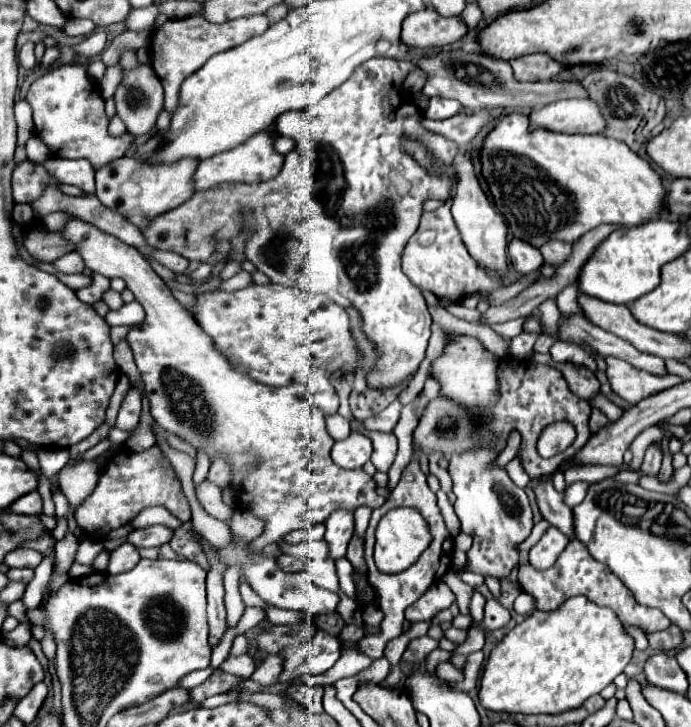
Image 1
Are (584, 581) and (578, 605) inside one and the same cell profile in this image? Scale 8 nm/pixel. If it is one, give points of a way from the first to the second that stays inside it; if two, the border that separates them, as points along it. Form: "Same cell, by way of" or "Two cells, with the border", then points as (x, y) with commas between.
Two cells, with the border (539, 610), (555, 611), (565, 600), (571, 599), (573, 596), (583, 595), (599, 606), (611, 608), (617, 616)

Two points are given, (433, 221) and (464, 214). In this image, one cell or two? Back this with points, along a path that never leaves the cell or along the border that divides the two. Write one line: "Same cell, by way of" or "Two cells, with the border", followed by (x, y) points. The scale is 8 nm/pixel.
Two cells, with the border (452, 198), (451, 212), (469, 254), (471, 254), (472, 259), (476, 260), (476, 263), (480, 264), (480, 267), (483, 267), (489, 274), (495, 277)

